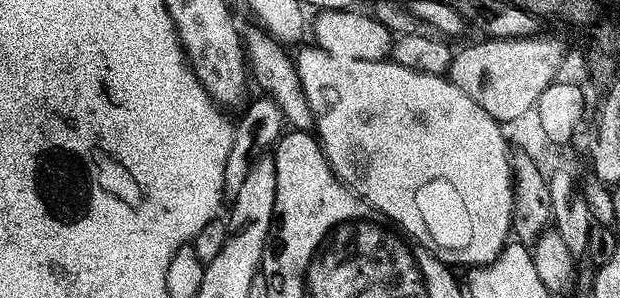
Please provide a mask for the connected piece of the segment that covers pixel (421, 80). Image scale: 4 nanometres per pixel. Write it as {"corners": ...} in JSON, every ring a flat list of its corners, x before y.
{"corners":[[316,44,305,45,300,45,298,47,300,50,294,51,294,66,299,77,300,86,305,94,305,100,308,101,308,108,312,110,314,133,323,148,324,158,331,165,331,171,337,176,342,175,360,198,364,198,379,213,398,223,408,235,418,232,420,222,423,225,424,232,431,237,432,243,430,242,430,245,444,259,450,260,452,263,454,263,453,261,460,262,461,265,467,266,466,268,483,266,485,263,493,261,503,251,504,245,512,233,511,217,515,214,513,150,504,134,504,127,496,122,493,116,489,116,489,113,485,112,485,108,481,108,480,104,474,103,447,76,442,74,422,74,390,60,370,62,369,60,331,56,329,52,323,51]]}

